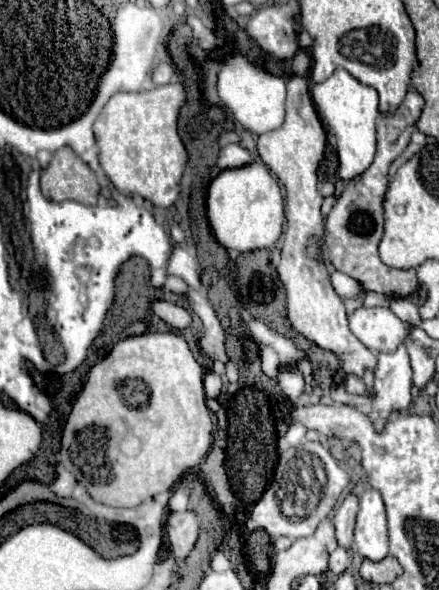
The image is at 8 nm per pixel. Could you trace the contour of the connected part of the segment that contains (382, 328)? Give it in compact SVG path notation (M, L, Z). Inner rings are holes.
M358 308L348 320L352 334L374 352L394 352L406 338L406 324L390 308Z

